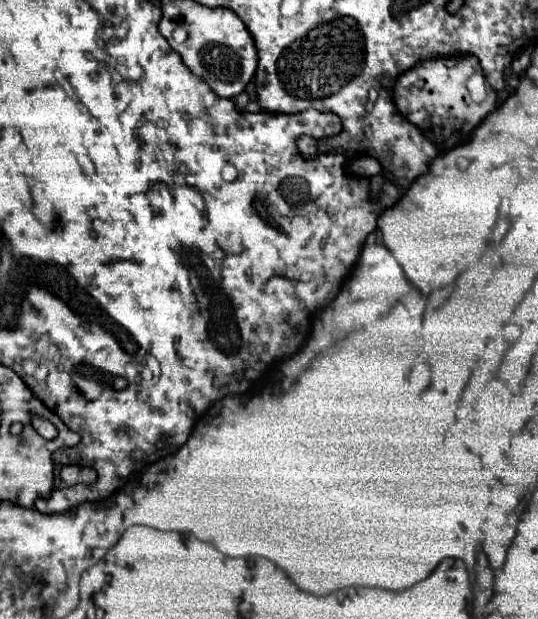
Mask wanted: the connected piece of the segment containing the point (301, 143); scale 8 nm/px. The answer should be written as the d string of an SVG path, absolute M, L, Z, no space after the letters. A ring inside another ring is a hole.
M300 137L300 139L298 139L298 149L300 149L300 153L302 153L304 157L316 155L318 147L320 147L320 145L314 143L314 139L310 139L310 137Z

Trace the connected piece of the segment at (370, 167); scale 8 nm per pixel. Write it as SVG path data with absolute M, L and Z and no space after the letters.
M360 155L360 157L352 159L348 169L350 169L352 175L356 175L356 177L374 177L374 175L382 173L380 163L378 163L376 159L368 157L368 155Z

